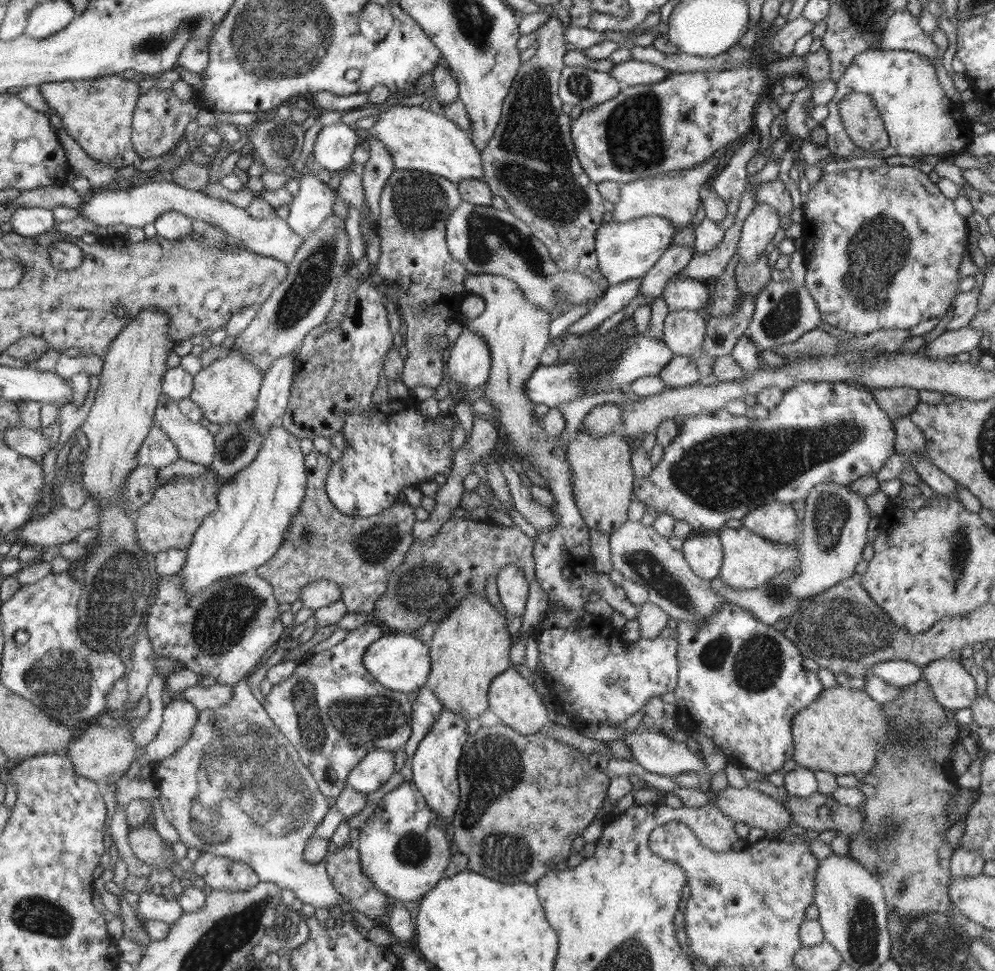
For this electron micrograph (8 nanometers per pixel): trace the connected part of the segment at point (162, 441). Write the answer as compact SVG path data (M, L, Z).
M155 426L151 428L148 437L141 445L136 459L138 459L138 465L164 468L180 459L180 454L165 430Z

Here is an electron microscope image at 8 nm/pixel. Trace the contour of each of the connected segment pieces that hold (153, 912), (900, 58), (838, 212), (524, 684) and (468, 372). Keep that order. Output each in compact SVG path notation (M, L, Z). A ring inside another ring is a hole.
M144 890L139 896L139 911L146 920L161 921L168 925L174 925L185 914L176 898L165 900L162 895L157 896L147 892L147 890Z
M886 49L866 50L854 58L844 76L837 82L832 100L827 104L829 115L824 120L826 148L842 158L918 156L967 152L973 139L973 123L963 113L961 105L952 102L936 76L932 62L916 52ZM850 92L866 93L876 101L880 114L888 119L889 144L882 151L867 151L854 144L843 127L838 103Z
M881 165L880 168L864 168L862 170L844 170L838 173L819 172L817 182L810 184L809 192L803 196L802 206L807 217L803 220L803 230L798 246L804 256L806 268L804 286L814 299L816 308L820 312L822 322L828 322L833 327L854 334L868 334L881 329L909 330L922 321L930 321L932 318L941 318L954 306L958 286L960 284L960 264L962 254L968 243L969 228L972 221L964 219L956 213L953 200L947 198L938 185L930 181L930 178L921 172L917 165L905 166Z
M514 666L506 668L492 680L488 691L489 709L496 714L499 722L512 728L524 736L538 733L544 726L548 728L552 724L549 710L539 692L524 679Z
M464 327L445 359L446 378L453 391L461 395L463 391L468 393L486 384L491 362L484 338Z

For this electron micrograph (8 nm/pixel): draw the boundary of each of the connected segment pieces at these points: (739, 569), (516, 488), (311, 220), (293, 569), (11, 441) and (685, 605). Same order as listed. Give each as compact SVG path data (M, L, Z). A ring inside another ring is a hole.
M744 526L738 529L728 527L720 532L719 539L723 546L723 562L719 575L732 588L740 590L756 588L764 585L766 581L774 578L776 574L790 569L790 567L796 573L800 571L796 568L800 539L796 544L780 544L780 542L768 540Z
M510 459L499 463L506 478L512 504L522 517L535 527L536 531L544 531L554 527L555 519L548 507L541 506L530 496L529 488L520 480L519 472L514 471Z
M314 154L308 155L299 182L298 193L292 198L288 214L288 225L294 233L308 236L333 212L338 195L336 189L330 188L313 174L316 167Z
M313 449L307 456L304 456L304 463L306 463L308 484L306 484L306 496L304 496L300 511L297 516L294 516L288 530L284 532L284 542L278 548L278 552L254 572L270 583L274 598L279 604L293 603L300 598L300 592L306 584L314 580L326 579L338 584L342 591L341 601L349 612L364 613L373 619L376 601L388 589L390 573L402 564L406 552L413 543L413 526L417 522L415 508L407 502L404 504L397 502L390 509L369 518L341 514L326 494L326 478L334 461L327 453L320 453Z
M24 426L6 428L1 434L1 440L21 456L42 462L46 453L56 447L55 443L50 443L43 436L43 432L44 430L36 431Z
M627 521L611 534L609 543L613 568L625 579L642 584L648 591L647 600L678 622L706 621L726 601L716 594L711 581L696 576L682 551L672 547L668 538L660 535L653 526Z

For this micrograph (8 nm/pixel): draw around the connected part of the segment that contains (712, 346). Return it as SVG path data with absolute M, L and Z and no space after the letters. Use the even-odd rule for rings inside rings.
M740 296L740 308L736 314L724 316L723 321L709 320L706 324L706 334L702 349L712 358L730 355L738 338L746 334L755 310L755 298Z

